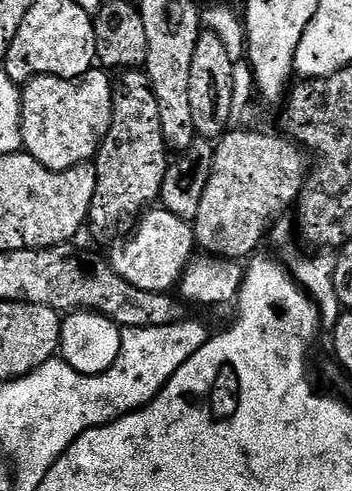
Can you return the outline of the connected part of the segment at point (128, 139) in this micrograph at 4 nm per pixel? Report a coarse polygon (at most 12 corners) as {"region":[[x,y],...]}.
{"region":[[147,72],[112,83],[87,219],[112,237],[159,198],[170,150]]}

